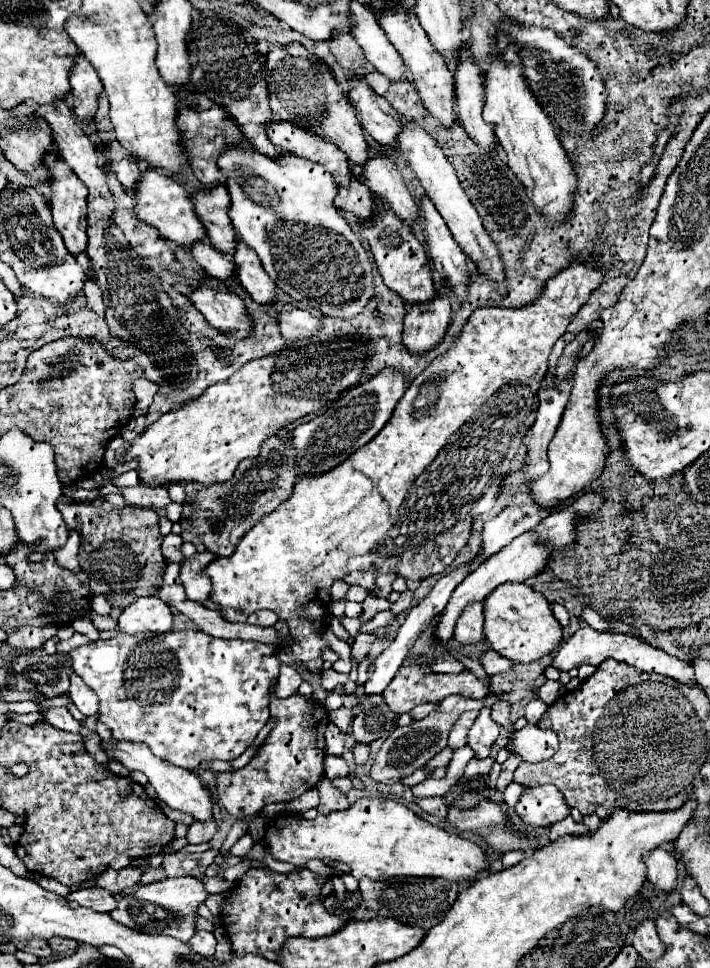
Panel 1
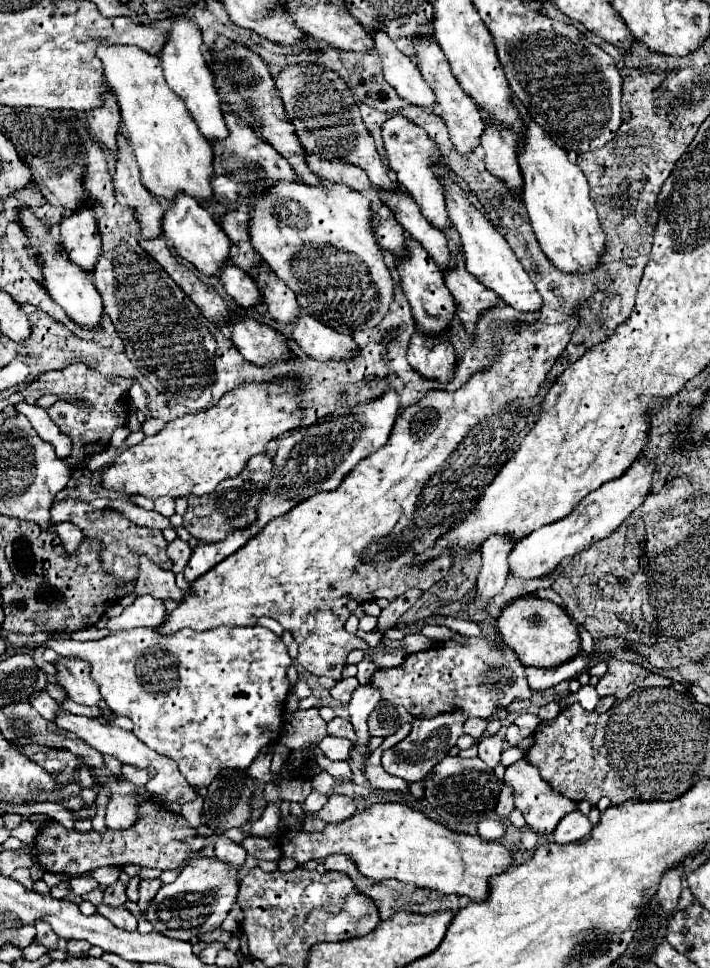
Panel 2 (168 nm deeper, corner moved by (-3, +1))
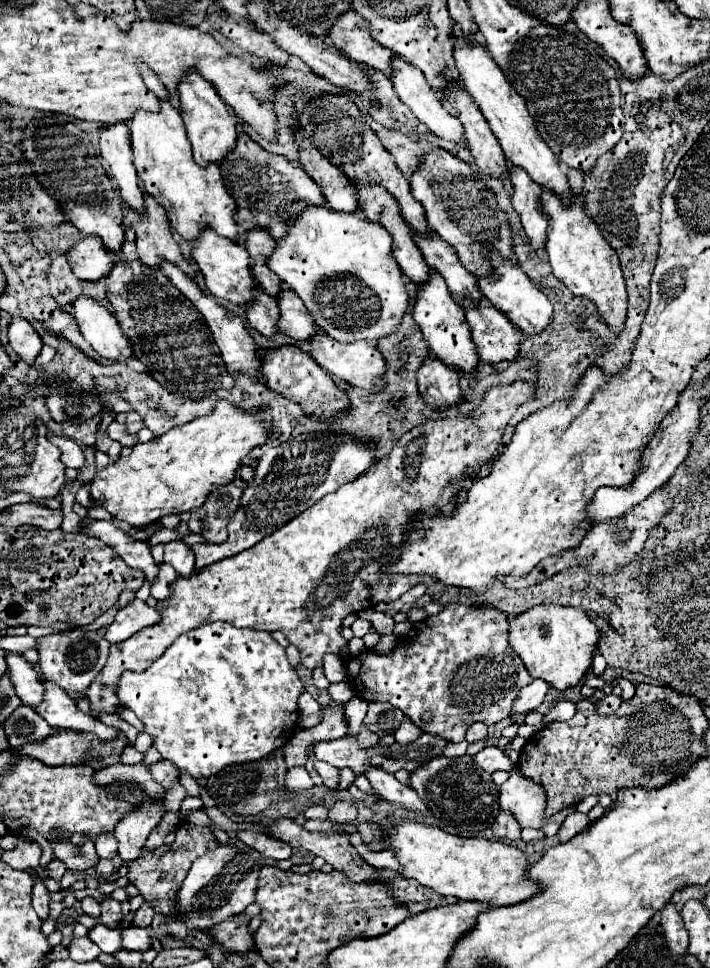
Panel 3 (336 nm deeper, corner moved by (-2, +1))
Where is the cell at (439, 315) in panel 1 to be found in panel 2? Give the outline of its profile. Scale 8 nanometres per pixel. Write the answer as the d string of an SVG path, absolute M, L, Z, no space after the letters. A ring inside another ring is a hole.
M416 331L410 339L408 363L430 379L438 379L442 383L450 381L456 355L452 343L448 341L448 331L442 333L440 339Z

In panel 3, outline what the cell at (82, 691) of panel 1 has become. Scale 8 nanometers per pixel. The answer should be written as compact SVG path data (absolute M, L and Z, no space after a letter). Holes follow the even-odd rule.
M71 629L65 633L51 633L35 641L37 641L37 653L39 653L39 669L45 681L53 681L61 685L73 699L77 699L77 695L87 691L91 681L103 669L109 655L109 641L101 633L89 631L89 629Z

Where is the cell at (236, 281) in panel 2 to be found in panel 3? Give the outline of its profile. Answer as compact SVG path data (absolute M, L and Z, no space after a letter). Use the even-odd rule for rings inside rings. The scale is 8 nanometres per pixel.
M257 289L255 291L255 301L249 303L247 319L249 319L249 323L251 323L253 329L257 329L263 337L271 339L279 331L277 329L277 323L279 323L277 301Z

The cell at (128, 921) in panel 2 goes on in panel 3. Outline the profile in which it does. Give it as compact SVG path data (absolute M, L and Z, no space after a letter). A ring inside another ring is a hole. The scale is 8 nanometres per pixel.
M125 927L123 933L123 947L129 951L147 951L153 947L153 937L141 927Z

